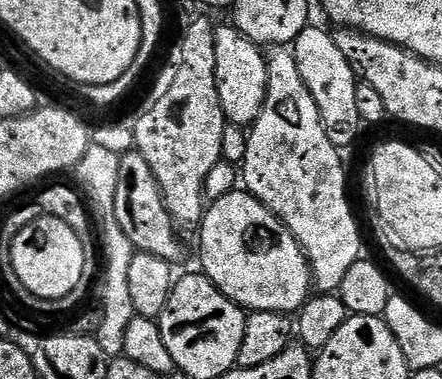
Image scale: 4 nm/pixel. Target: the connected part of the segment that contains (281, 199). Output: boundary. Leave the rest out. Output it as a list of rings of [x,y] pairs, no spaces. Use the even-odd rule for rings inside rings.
[[[277,47],[268,54],[269,82],[265,88],[265,102],[257,120],[253,122],[247,133],[247,155],[245,162],[239,166],[244,188],[261,200],[281,222],[289,229],[289,233],[297,240],[309,262],[311,285],[317,293],[337,293],[343,283],[347,271],[352,265],[362,260],[361,229],[357,226],[357,217],[349,206],[349,193],[345,190],[345,165],[341,162],[342,150],[327,139],[327,131],[323,119],[319,115],[319,107],[307,87],[303,83],[303,75],[299,75],[297,60],[285,47]]]

